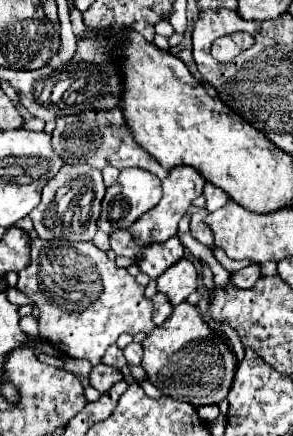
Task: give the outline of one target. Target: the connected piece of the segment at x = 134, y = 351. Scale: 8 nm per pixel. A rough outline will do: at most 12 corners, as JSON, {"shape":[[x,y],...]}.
{"shape":[[129,344],[123,352],[131,366],[141,366],[143,348]]}

